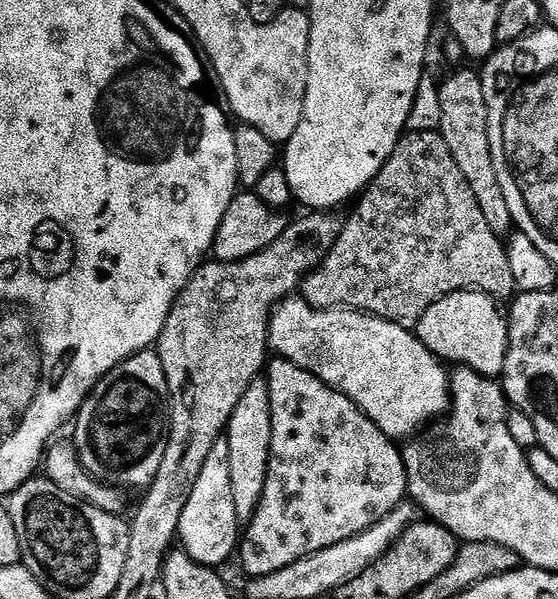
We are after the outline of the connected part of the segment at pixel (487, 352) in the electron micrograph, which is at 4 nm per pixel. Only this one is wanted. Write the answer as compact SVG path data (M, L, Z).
M478 290L452 292L436 300L418 321L416 333L425 346L443 363L466 366L486 378L501 379L510 347L510 327L499 299Z

